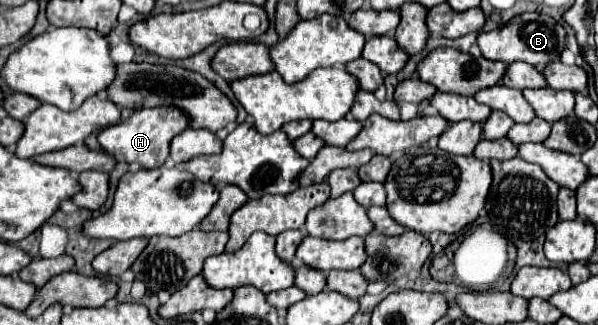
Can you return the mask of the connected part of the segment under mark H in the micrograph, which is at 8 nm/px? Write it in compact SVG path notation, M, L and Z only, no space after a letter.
M173 107L139 109L129 119L105 127L97 135L97 141L103 151L107 151L113 157L123 157L125 163L139 163L143 169L157 169L169 157L169 141L185 127L189 127L189 117L179 109Z

